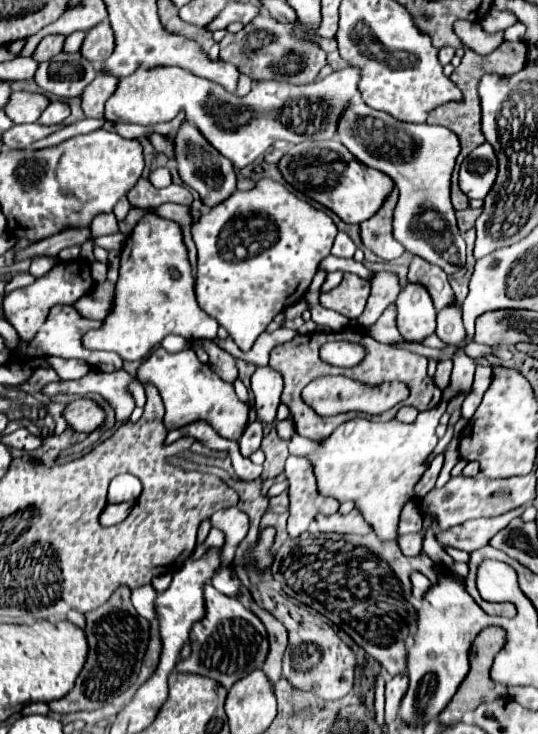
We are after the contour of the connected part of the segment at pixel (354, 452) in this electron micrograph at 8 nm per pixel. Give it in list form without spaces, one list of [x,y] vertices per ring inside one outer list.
[[[448,402],[440,403],[417,416],[415,424],[403,424],[399,420],[369,422],[365,418],[347,420],[329,438],[321,442],[305,440],[296,432],[288,442],[291,455],[305,456],[313,462],[317,486],[323,496],[331,496],[339,502],[355,500],[363,518],[373,526],[381,540],[397,538],[397,524],[401,508],[413,498],[413,486],[427,470],[425,460],[437,446],[439,438],[435,426],[446,412]]]

